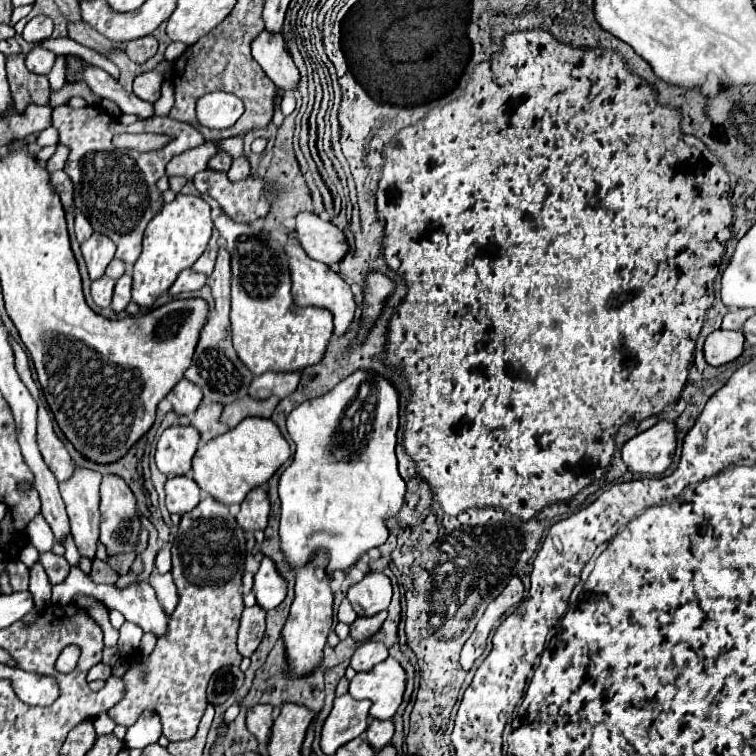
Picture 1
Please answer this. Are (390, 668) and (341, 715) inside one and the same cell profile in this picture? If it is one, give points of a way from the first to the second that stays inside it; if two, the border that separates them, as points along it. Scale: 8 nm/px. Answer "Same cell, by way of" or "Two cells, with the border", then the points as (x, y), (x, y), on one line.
Two cells, with the border (349, 692), (354, 698), (357, 698), (358, 700), (366, 699), (371, 701), (372, 705), (369, 709), (370, 719)

